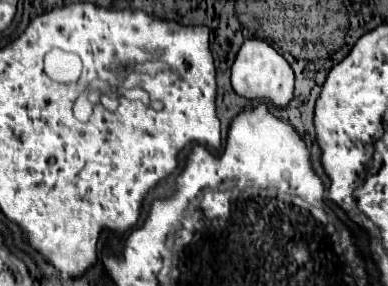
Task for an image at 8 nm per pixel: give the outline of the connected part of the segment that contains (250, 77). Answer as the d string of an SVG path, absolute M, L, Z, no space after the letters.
M245 40L231 68L231 84L239 96L267 102L271 108L287 108L287 104L293 100L293 70L287 60L265 40Z

